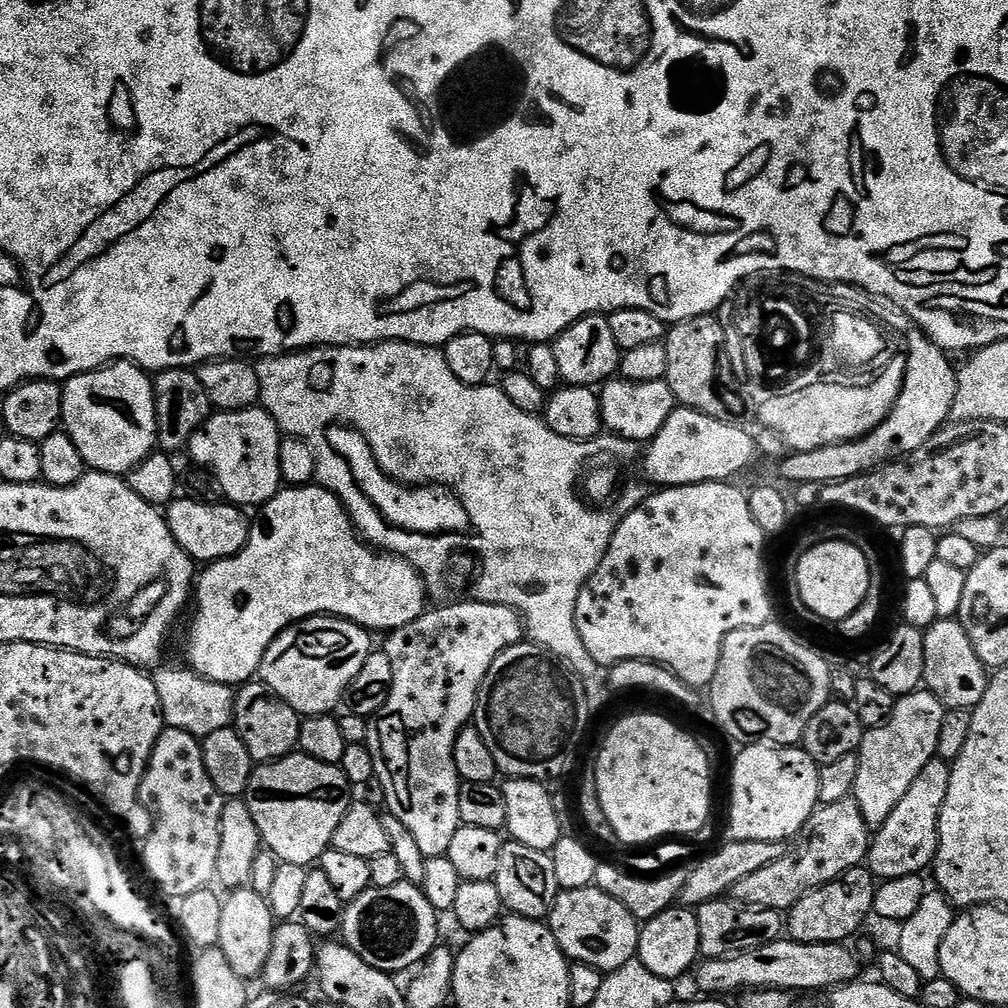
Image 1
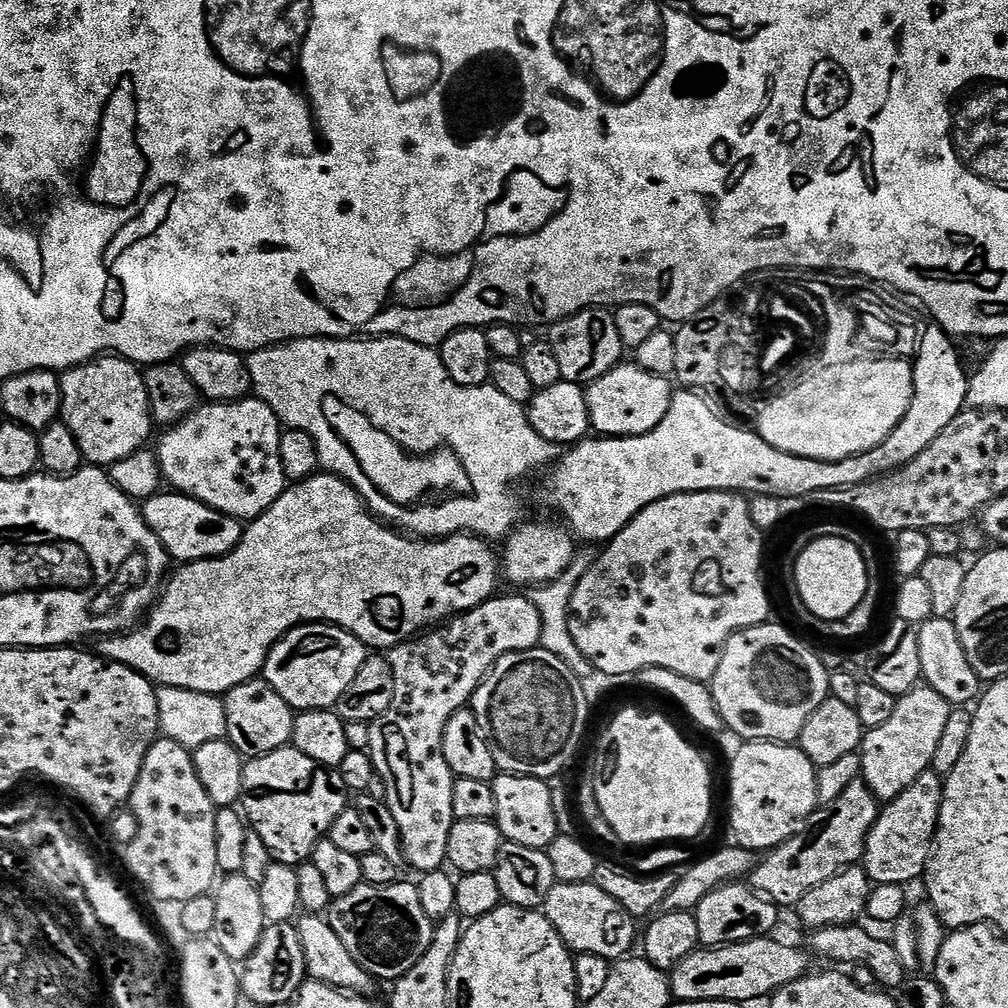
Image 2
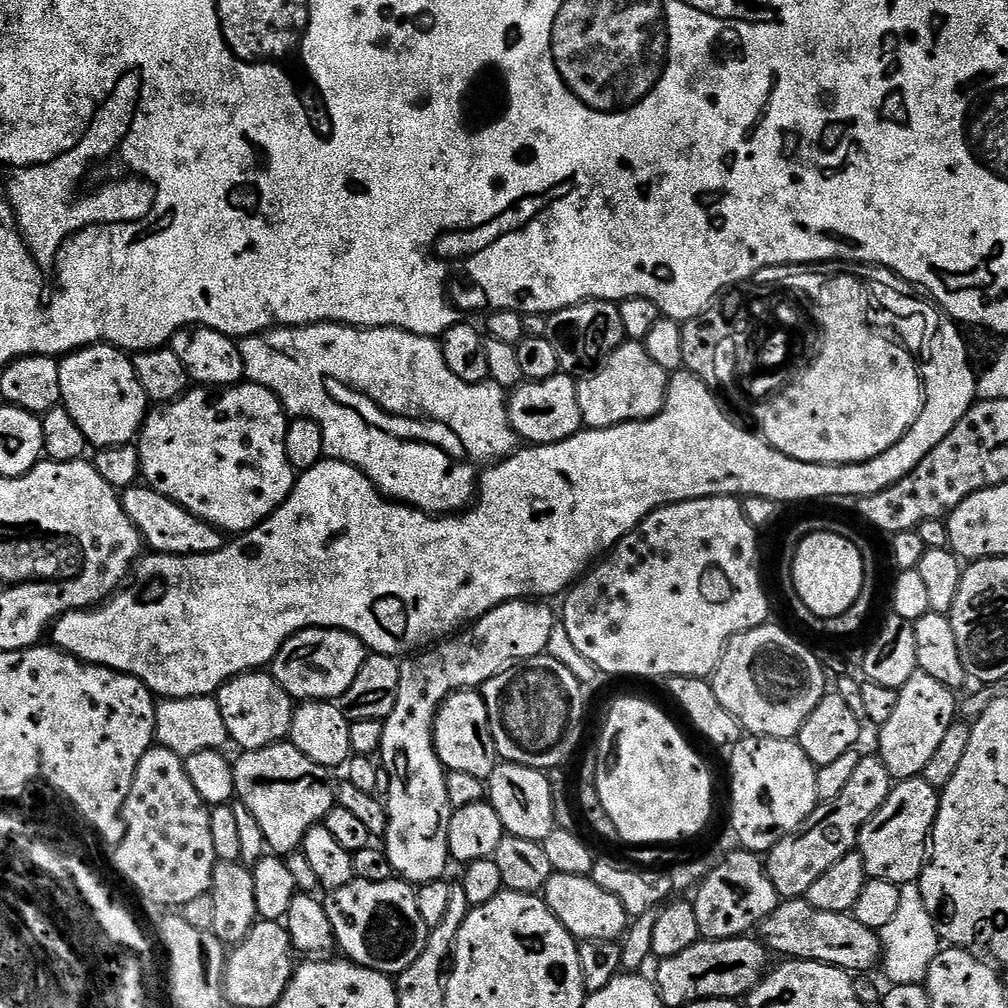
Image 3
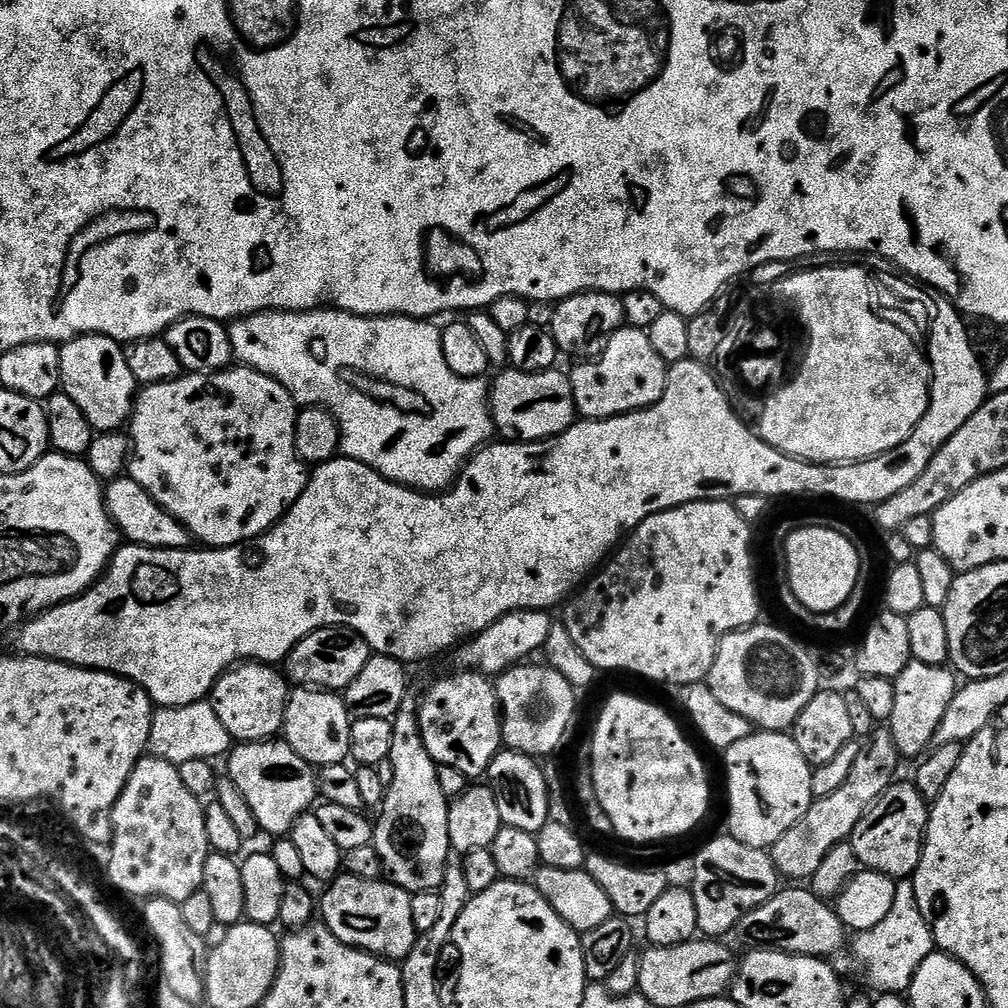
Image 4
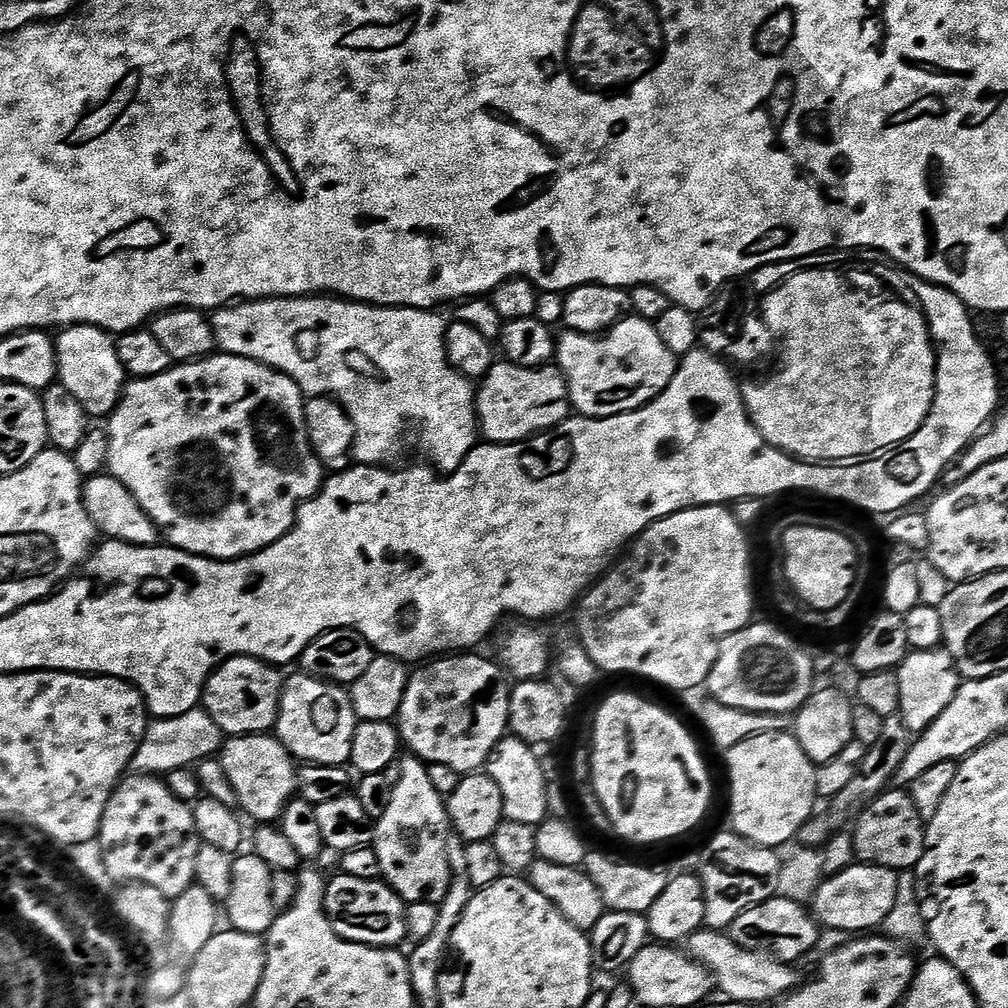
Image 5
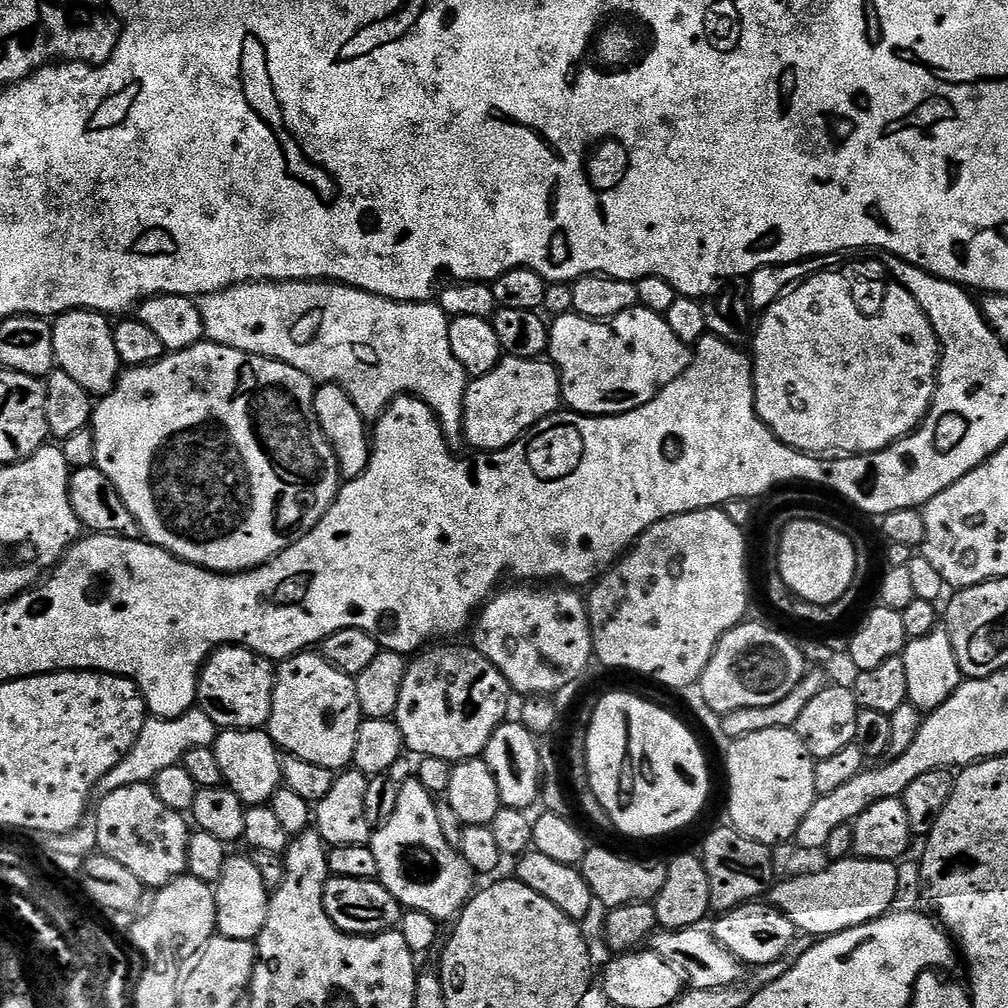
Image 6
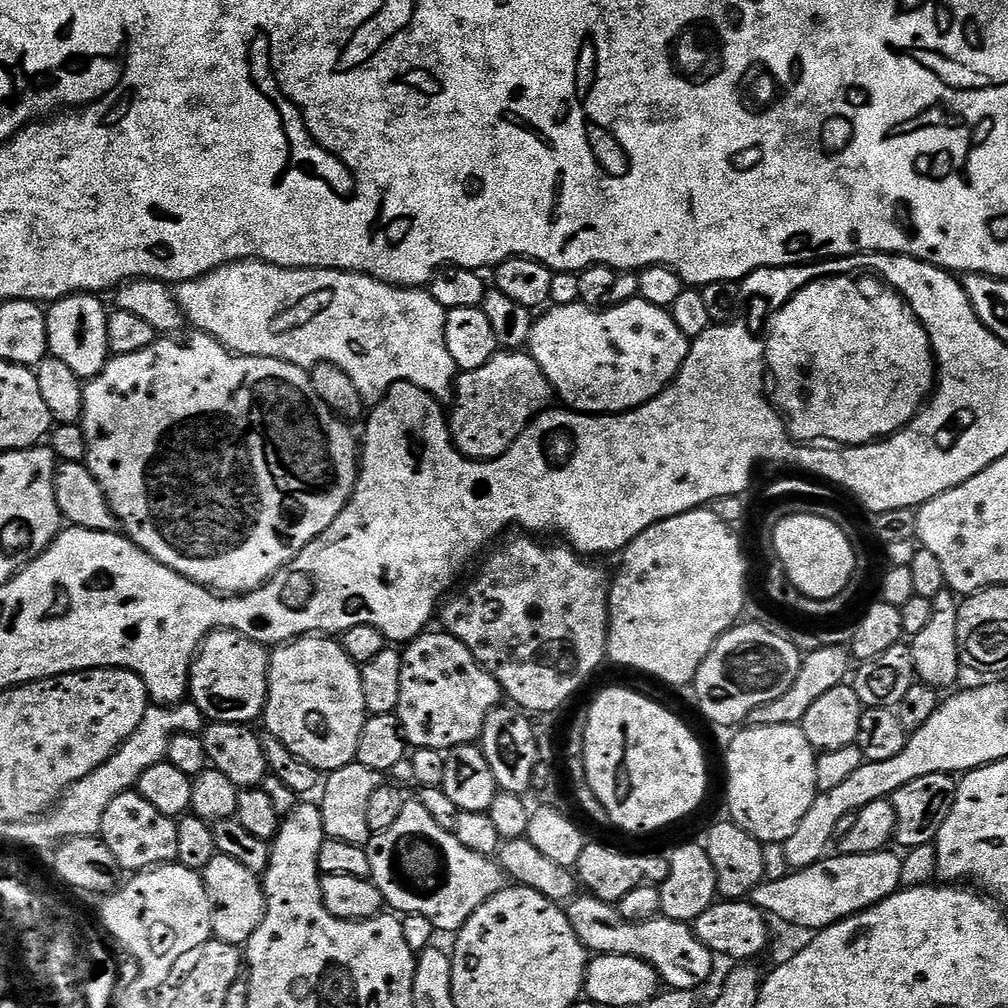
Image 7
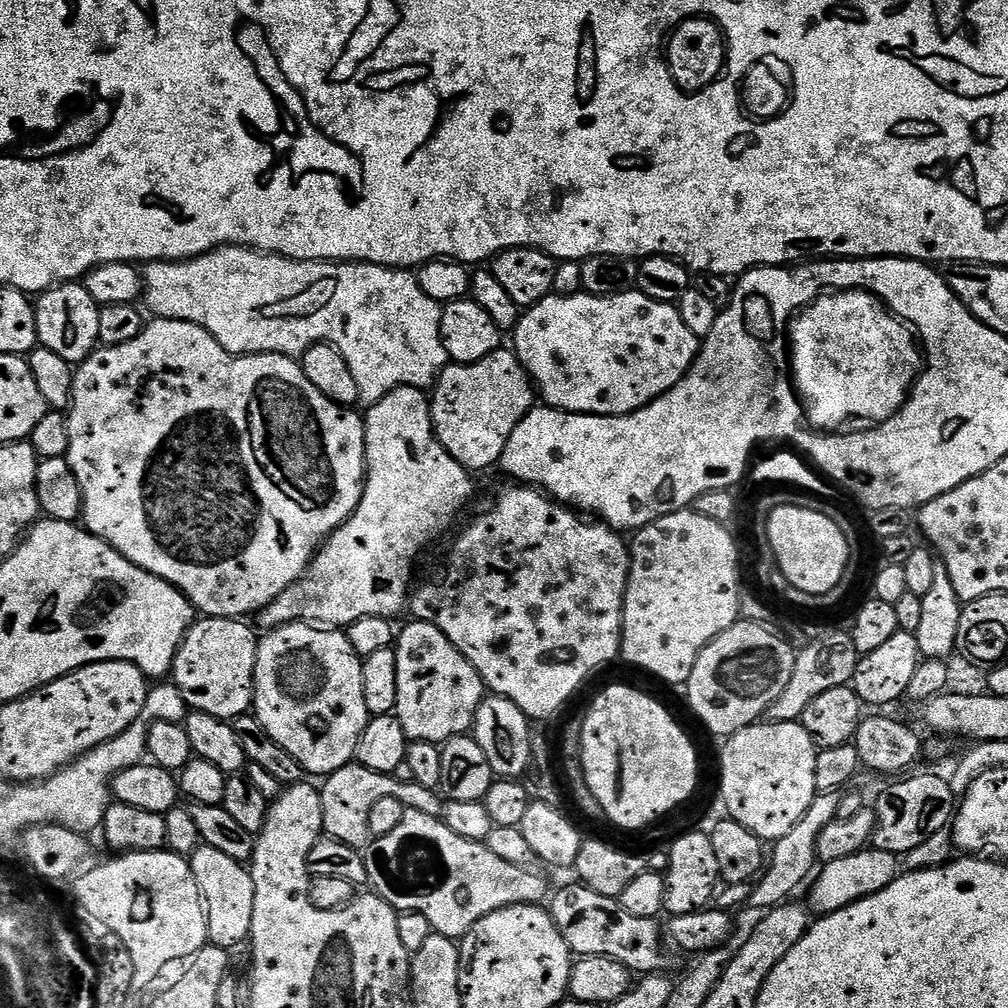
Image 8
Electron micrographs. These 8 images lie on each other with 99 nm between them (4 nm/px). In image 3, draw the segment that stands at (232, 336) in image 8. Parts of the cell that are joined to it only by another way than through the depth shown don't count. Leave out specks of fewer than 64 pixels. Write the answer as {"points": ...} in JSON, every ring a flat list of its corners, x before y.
{"points":[[308,324,304,328,274,328,259,336,245,336,239,341,245,377,251,383,270,390,283,406,289,417,318,422,324,439,324,454,329,460,341,460,366,474,370,482,389,500,399,500,401,504,411,504,429,514,456,514,467,509,474,500,474,489,478,484,478,467,489,462,499,462,511,456,518,448,518,437,512,429,508,417,508,396,506,389,492,380,481,384,462,382,450,366,446,366,444,349,439,339,404,332,400,328,350,328,347,324]]}

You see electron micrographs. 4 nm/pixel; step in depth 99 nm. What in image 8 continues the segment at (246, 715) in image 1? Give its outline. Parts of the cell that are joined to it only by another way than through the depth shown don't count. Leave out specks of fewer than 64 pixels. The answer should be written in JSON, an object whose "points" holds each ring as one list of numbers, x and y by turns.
{"points":[[222,616,197,619,189,628,170,673,171,683,186,698,189,709,231,722,253,707,258,654,253,628,243,619]]}

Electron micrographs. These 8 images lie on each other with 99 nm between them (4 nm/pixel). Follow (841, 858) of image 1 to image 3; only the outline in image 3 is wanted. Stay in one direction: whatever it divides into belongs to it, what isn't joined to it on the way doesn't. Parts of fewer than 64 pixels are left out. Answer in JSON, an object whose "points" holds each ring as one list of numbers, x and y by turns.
{"points":[[861,755,858,766,845,786,838,793,838,798,830,798,817,803,816,809,790,834,786,834,766,854,766,867,770,882,774,882,774,890,784,900,799,900,807,897,810,886,814,886,817,878,822,878,838,858,846,858,846,854,857,851,860,842,860,831,874,814,878,814,878,806,886,802,893,786,892,775,886,770,879,755]]}

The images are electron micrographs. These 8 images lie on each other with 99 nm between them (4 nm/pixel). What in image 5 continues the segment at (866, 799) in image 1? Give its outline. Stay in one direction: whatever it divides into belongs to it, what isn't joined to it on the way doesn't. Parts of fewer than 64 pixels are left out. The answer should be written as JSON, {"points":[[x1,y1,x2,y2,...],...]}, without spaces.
{"points":[[927,648,926,650,909,651,907,658,895,669,898,678,898,698,900,699,899,716,907,726,909,732,919,734,933,724,954,702,954,694,958,694,962,683,962,677,956,663,947,648]]}

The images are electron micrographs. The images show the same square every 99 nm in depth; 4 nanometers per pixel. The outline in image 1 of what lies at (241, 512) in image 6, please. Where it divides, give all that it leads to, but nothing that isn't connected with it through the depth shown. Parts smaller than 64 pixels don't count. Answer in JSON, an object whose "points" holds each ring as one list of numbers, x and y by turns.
{"points":[[263,407,234,410,233,412,217,411,209,416,199,430,193,434,186,449,187,455,192,455,192,460,197,469,208,473,209,477,220,487,220,492,225,501,237,506,256,504,262,506,270,498,274,498,282,487,280,479,280,441,282,433,274,418]]}

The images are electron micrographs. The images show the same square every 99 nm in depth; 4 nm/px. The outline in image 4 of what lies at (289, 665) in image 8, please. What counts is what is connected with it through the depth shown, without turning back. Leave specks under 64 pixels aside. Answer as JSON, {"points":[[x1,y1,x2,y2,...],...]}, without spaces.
{"points":[[300,686,289,695,282,736,307,764,342,764,349,759,352,721,348,707,335,691]]}

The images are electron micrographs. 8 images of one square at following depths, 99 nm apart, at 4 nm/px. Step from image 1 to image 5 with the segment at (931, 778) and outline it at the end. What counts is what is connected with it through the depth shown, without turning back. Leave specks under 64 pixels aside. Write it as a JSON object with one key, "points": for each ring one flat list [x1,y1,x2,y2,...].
{"points":[[885,790,855,817,854,839,857,857,865,864,877,864,897,870,915,869,924,853,926,822,914,807,911,795,904,790]]}

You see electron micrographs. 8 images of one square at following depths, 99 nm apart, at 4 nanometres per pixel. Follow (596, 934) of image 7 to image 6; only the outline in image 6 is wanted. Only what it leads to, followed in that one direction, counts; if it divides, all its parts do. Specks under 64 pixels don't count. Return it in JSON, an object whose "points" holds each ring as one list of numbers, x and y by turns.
{"points":[[707,927,674,928,671,930,657,930,650,937,650,948,679,974,681,981,688,988,698,990,714,990,715,988,729,988,731,984,741,983,745,965,734,958,728,950,712,937]]}

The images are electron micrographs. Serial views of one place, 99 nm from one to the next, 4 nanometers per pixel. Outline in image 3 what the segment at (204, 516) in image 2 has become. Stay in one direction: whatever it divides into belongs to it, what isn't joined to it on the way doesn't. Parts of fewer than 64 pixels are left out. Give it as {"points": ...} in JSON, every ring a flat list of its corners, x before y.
{"points":[[147,486,125,488,122,492,122,499,130,522,134,522,134,526,140,532,141,541,147,547,149,544,152,547,149,549,153,553,169,556,197,556,217,552,226,543,225,533,220,529,190,514,170,498,158,494,153,488]]}

